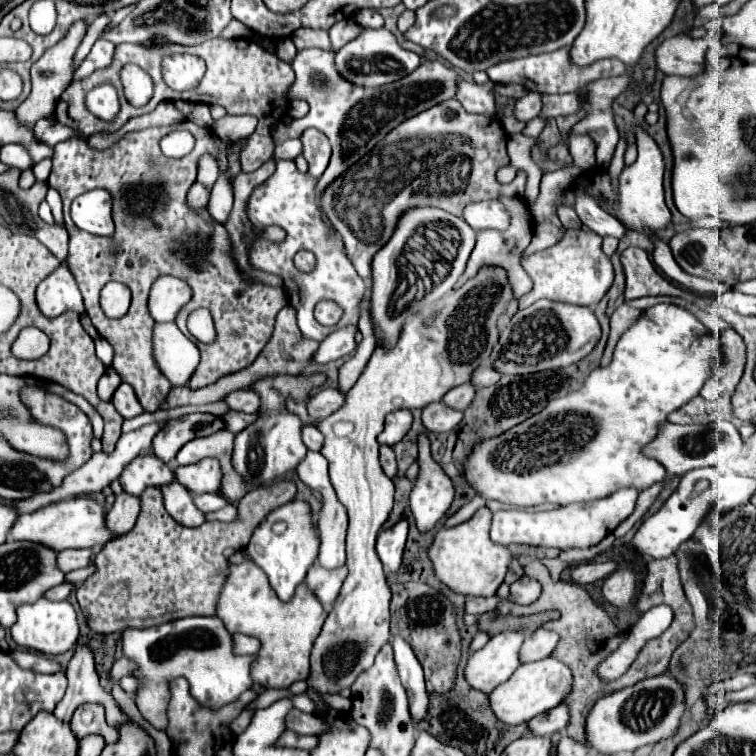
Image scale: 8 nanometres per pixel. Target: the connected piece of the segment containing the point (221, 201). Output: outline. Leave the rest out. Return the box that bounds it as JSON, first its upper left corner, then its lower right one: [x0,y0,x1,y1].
[208,177,232,223]

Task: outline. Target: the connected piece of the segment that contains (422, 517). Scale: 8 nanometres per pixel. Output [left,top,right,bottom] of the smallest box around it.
[410,433,454,533]

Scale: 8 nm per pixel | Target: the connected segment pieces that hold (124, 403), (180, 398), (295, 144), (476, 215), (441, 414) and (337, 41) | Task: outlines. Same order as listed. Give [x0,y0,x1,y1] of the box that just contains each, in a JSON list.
[[112,383,142,419],[166,304,320,409],[276,139,302,159],[464,201,510,229],[422,401,462,431],[328,19,362,49]]

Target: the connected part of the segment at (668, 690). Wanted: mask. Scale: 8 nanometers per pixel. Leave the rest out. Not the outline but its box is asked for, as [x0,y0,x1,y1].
[586,675,686,753]

